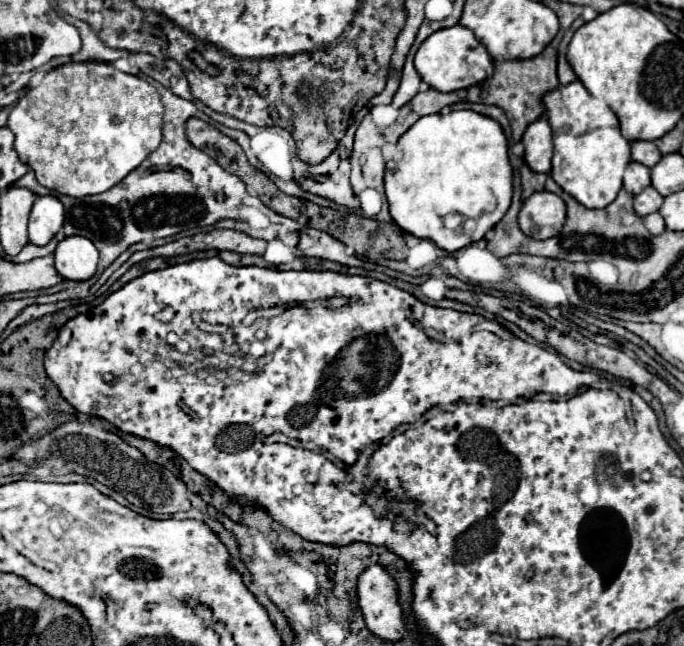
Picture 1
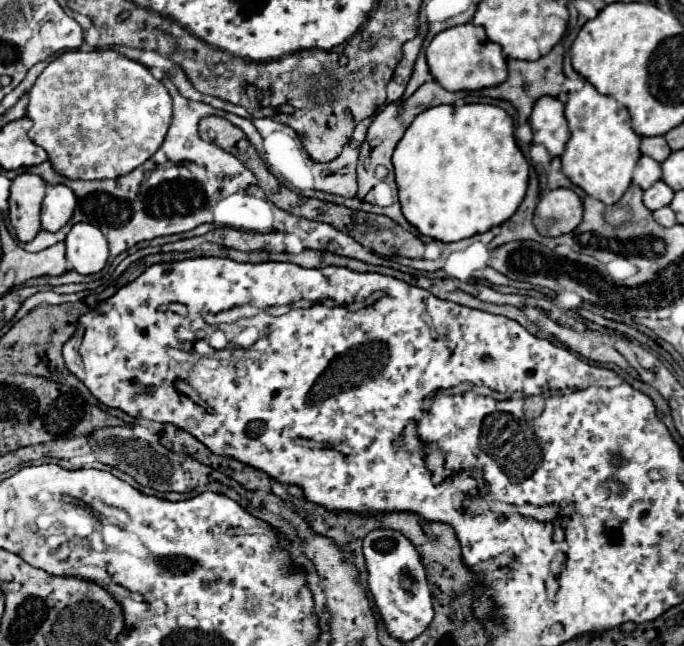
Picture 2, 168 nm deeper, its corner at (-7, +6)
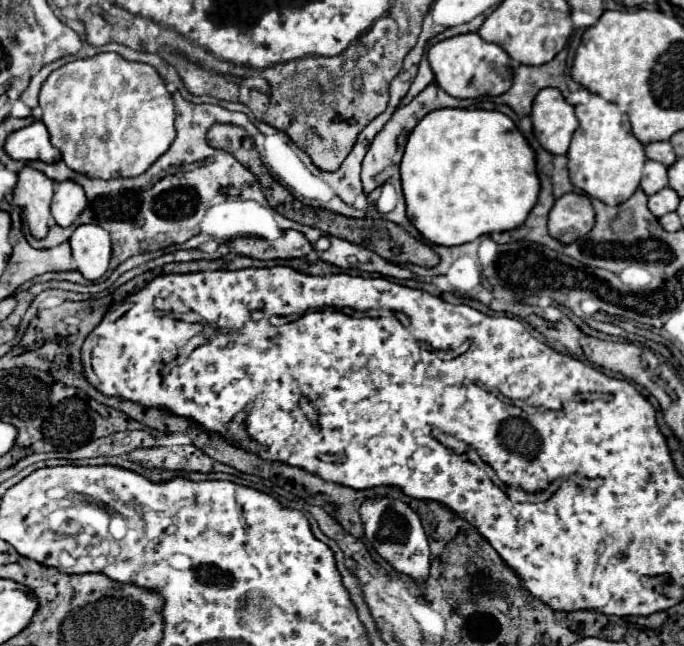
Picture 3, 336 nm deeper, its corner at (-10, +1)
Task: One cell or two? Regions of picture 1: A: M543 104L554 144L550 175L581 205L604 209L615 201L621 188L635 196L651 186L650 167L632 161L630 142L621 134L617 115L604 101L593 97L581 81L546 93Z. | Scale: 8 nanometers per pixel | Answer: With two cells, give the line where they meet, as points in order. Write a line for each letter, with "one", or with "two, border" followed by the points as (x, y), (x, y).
A: two, border (631, 159), (623, 173), (622, 187)

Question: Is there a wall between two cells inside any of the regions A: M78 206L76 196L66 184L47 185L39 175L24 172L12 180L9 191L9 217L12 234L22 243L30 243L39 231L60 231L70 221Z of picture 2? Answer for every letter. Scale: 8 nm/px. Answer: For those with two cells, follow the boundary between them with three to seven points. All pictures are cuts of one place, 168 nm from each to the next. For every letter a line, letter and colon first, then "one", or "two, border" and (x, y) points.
A: two, border (47, 185), (39, 210), (41, 229)

